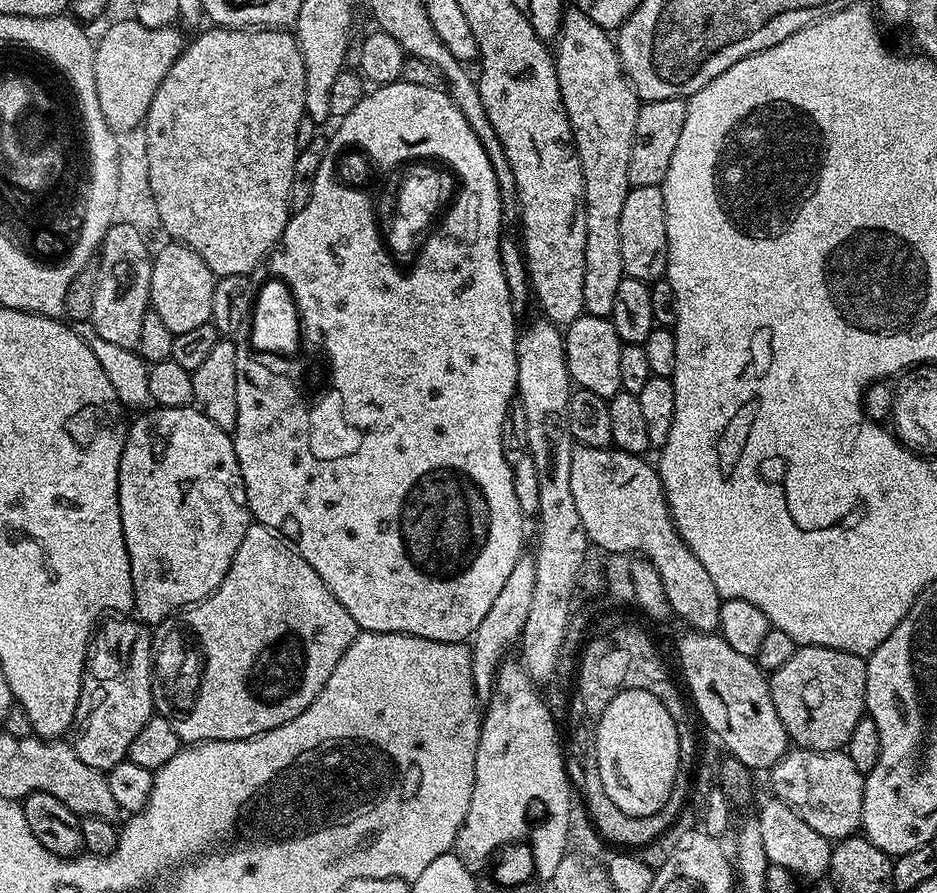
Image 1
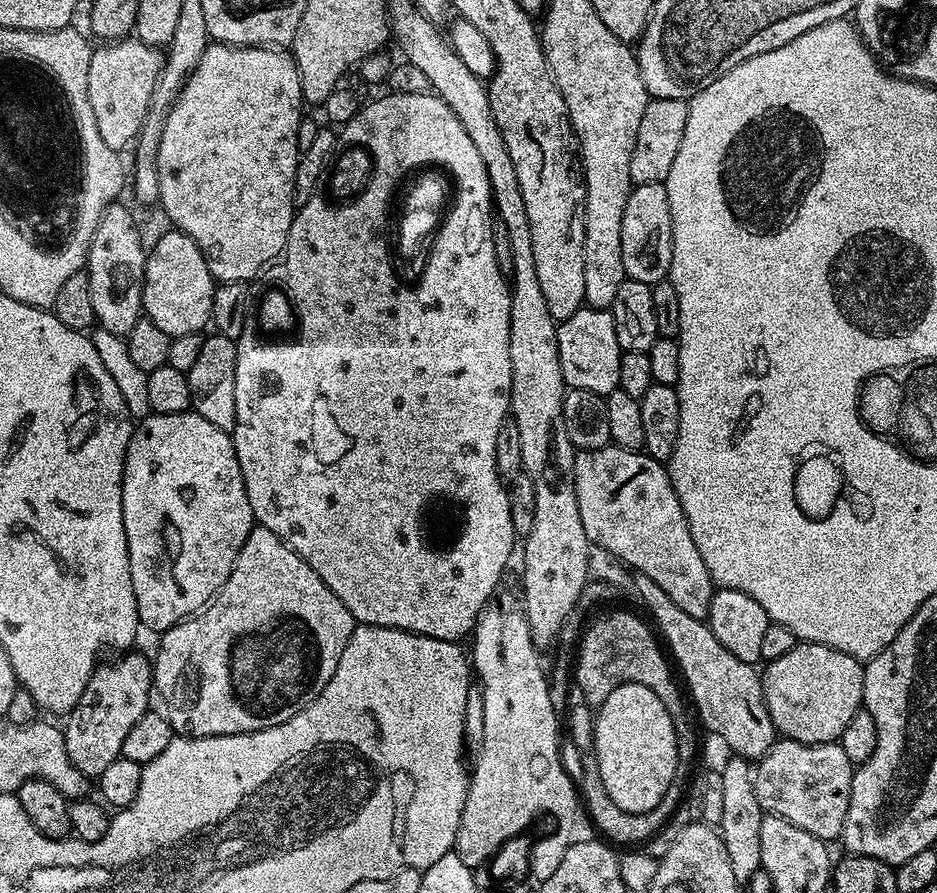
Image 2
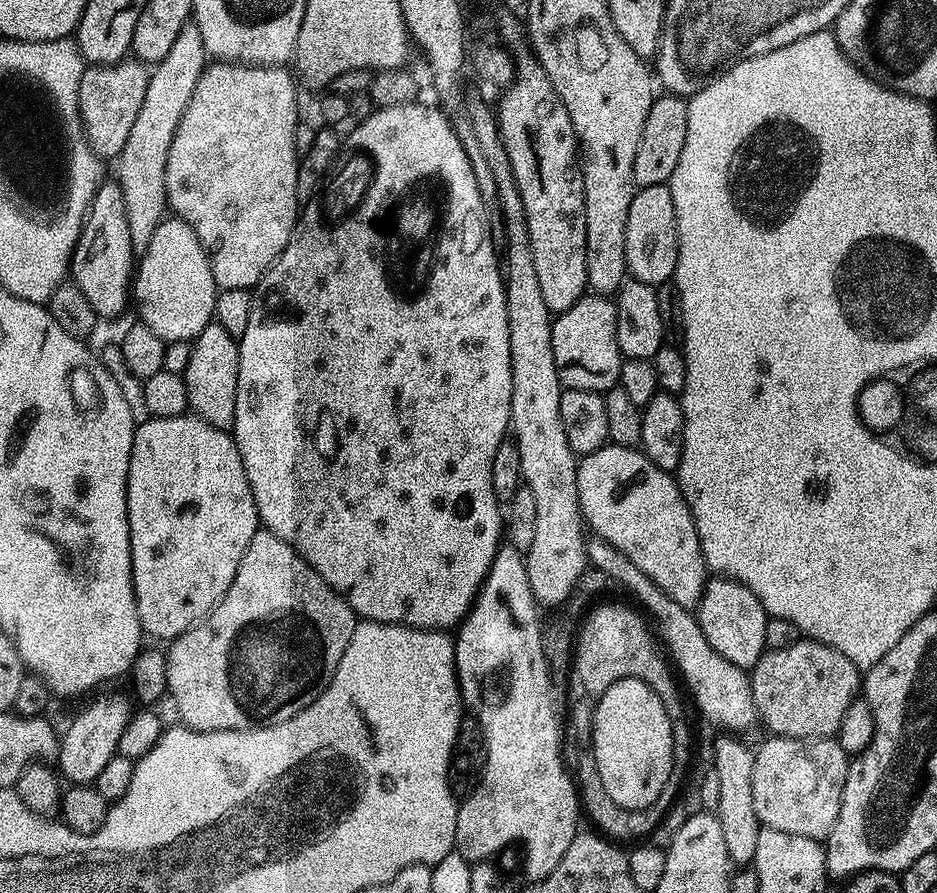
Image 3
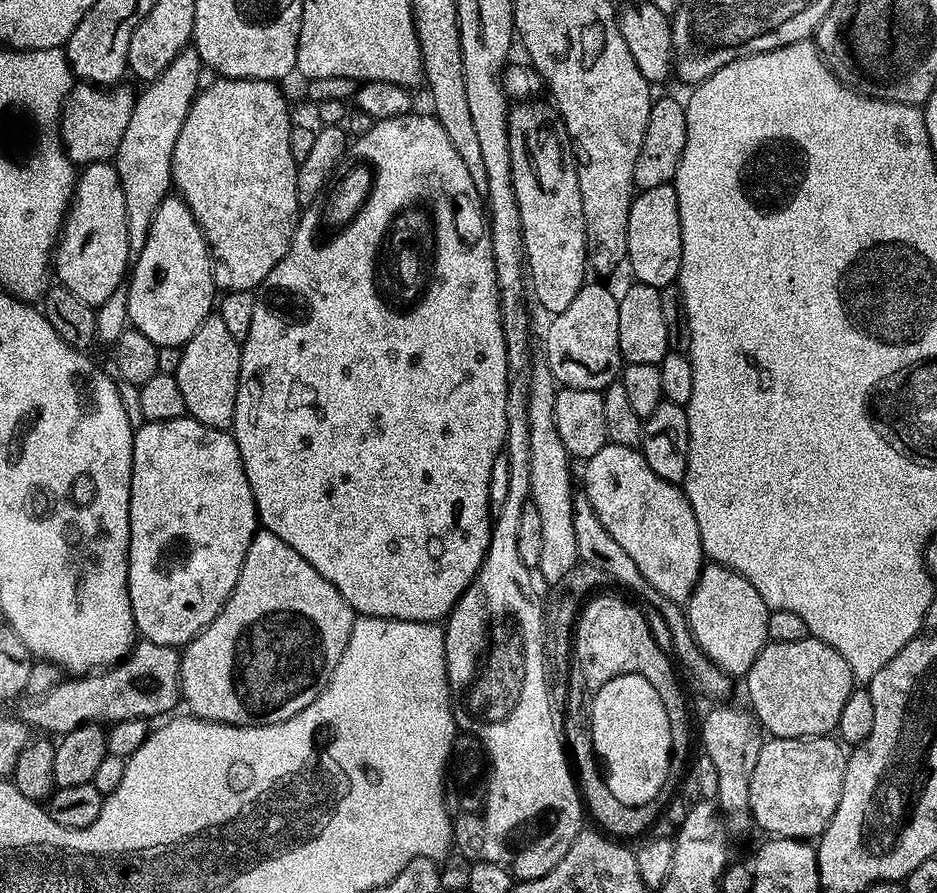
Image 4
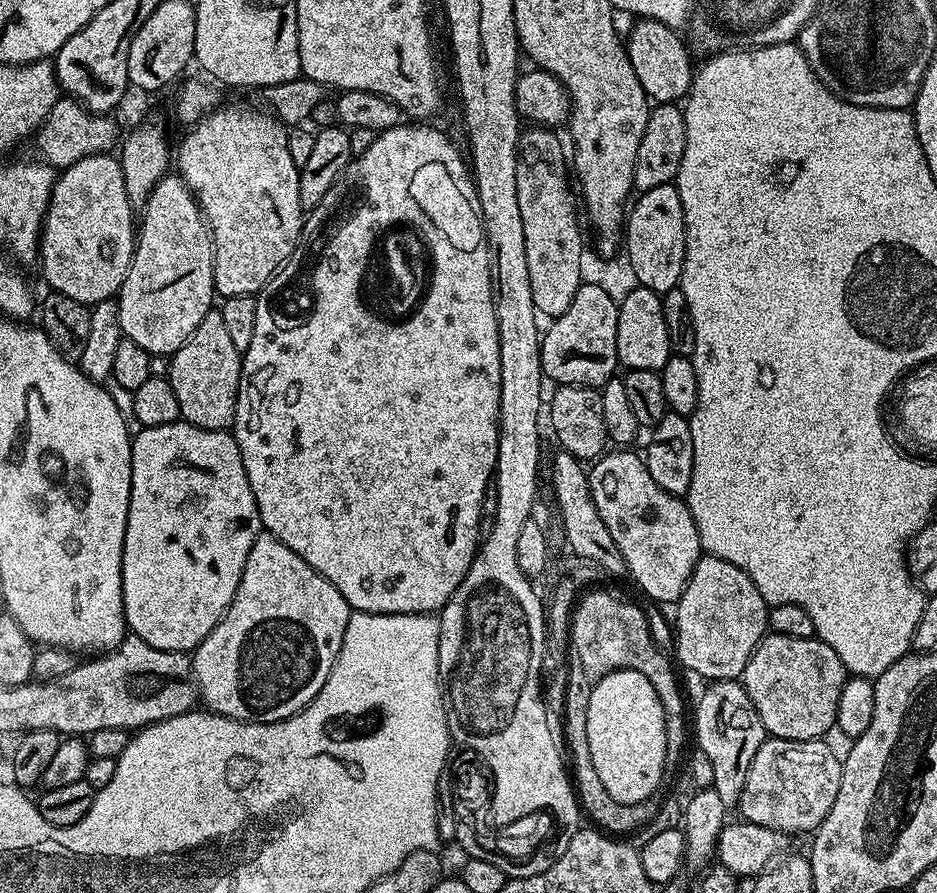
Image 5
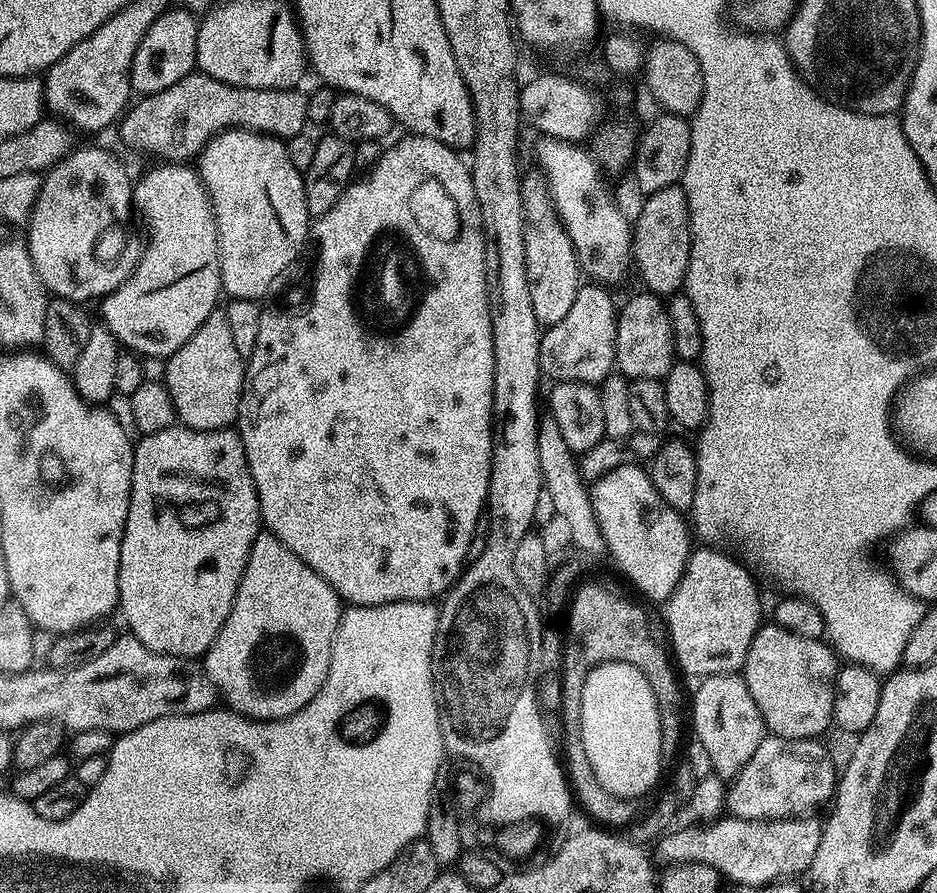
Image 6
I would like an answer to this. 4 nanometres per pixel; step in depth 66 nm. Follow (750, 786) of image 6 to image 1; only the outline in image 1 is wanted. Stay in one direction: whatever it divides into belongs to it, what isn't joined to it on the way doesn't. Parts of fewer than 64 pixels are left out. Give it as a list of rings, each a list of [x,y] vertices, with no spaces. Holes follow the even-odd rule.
[[[793,747],[770,769],[771,795],[786,802],[810,826],[833,842],[844,840],[860,828],[864,776],[850,762],[847,751],[812,752],[809,748]]]

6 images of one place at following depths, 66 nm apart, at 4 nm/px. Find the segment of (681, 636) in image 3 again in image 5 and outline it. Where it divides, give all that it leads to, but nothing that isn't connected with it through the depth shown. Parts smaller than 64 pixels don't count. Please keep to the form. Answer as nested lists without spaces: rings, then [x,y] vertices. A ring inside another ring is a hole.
[[[557,451],[557,456],[552,460],[552,494],[556,498],[556,508],[560,511],[560,524],[564,527],[564,540],[568,543],[567,551],[578,558],[587,558],[597,566],[602,566],[602,570],[609,577],[624,576],[626,565],[622,558],[622,550],[618,550],[616,542],[606,530],[606,522],[602,522],[602,514],[598,514],[598,506],[594,506],[594,498],[590,494],[590,482],[585,465],[578,458],[574,458],[569,452]]]

